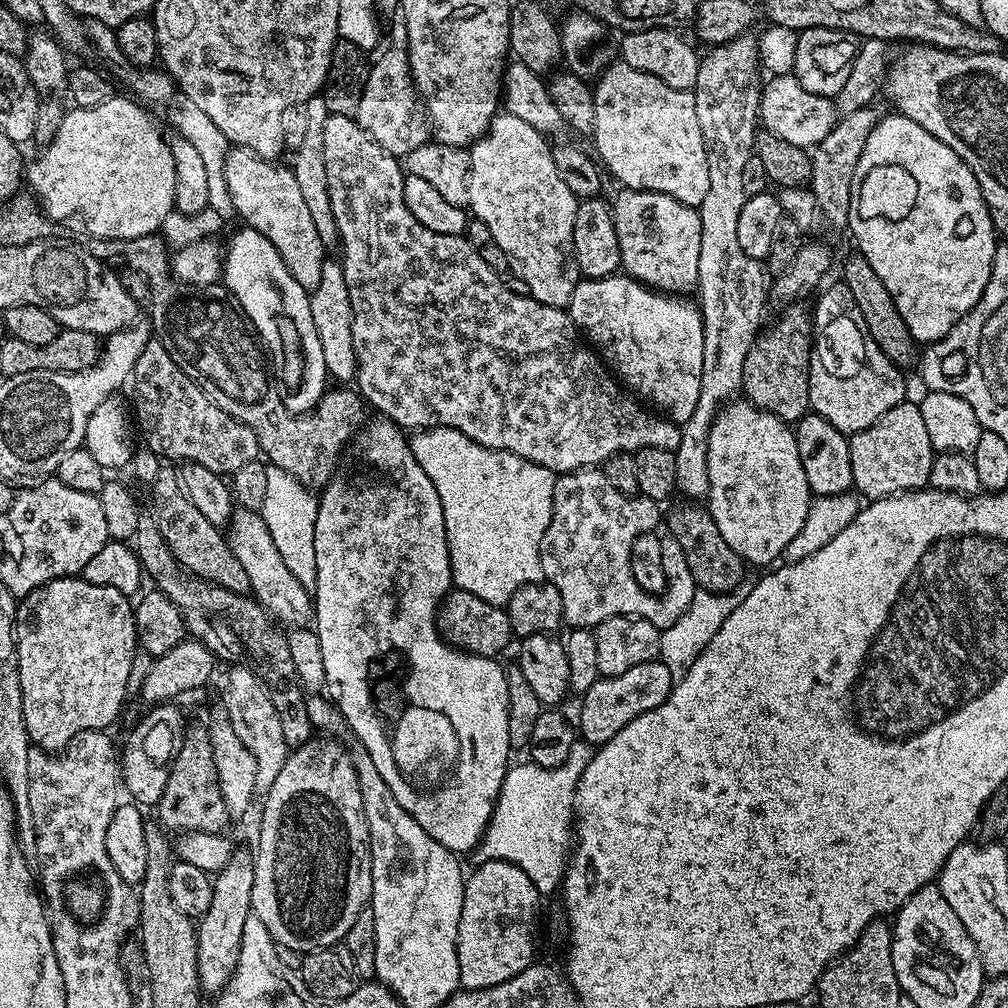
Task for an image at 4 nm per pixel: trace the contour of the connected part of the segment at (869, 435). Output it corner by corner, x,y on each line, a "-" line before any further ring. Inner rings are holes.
905,402
886,410
874,426
851,433
848,445
852,483
855,491
869,501
901,492
915,492
928,484
934,449
930,434
926,434
926,421
922,419
919,403

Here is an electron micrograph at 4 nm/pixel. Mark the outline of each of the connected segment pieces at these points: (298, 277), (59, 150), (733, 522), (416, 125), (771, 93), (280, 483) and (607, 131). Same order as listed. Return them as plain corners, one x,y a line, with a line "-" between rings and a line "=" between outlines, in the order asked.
229,147
228,150
228,185
232,195
232,210
238,217
241,216
243,223
249,228
258,230
278,250
282,262
286,262
286,270
305,290
311,290
319,286
319,276
326,259
326,249
322,238
318,238
318,230
314,226
314,221
310,218
310,210
306,207
306,201
302,199
302,193
298,182
294,182
294,174
291,167
283,163
263,160
258,158
248,148
=
113,94
109,100
102,102
102,106
73,107
65,111
57,136
42,148
41,156
26,168
27,187
28,184
32,187
31,195
38,201
44,215
53,222
64,220
67,216
77,216
84,223
89,237
97,240
133,240
159,233
164,219
173,215
176,207
172,145
167,139
164,141
159,126
148,113
151,111
135,99
124,96
=
736,398
717,412
716,421
710,426
706,458
706,470
710,474
706,507
722,538
726,538
726,546
749,565
775,565
783,557
786,546
790,546
794,534
802,530
802,522
806,522
808,507
812,505
813,494
808,489
806,470
802,470
802,458
798,458
795,431
774,414
756,408
747,399
=
403,47
392,48
371,61
366,78
366,90
362,90
362,102
354,117
362,130
382,146
390,155
403,158
410,150
429,143
430,125
422,107
422,101
416,95
416,86
412,83
412,71
408,65
408,53
=
789,74
773,76
763,85
758,120
767,131
782,138
782,142
808,150
826,138
838,121
838,113
829,97
810,94
810,90
796,81
795,75
=
266,467
266,502
262,515
266,522
266,530
270,530
270,538
274,538
274,546
282,556
282,562
290,569
290,574
302,582
309,594
315,593
318,565
314,563
314,518
318,500
309,489
305,488
286,470
=
612,62
595,81
592,97
594,126
590,136
596,139
595,155
606,172
608,167
609,174
625,189
670,194
670,198
678,198
678,202
699,209
706,190
710,190
710,170
706,166
706,146
702,126
698,126
695,95
682,88
666,86
666,82
654,78
654,74
634,70
629,64

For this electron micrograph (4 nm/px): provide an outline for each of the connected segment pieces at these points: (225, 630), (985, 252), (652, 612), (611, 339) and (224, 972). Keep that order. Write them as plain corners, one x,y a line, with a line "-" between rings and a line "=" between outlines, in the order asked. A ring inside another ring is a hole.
140,515
138,530
134,530
130,547
140,559
147,579
149,576
159,592
166,594
166,598
180,611
185,633
193,640
214,646
215,655
221,661
229,660
229,665
250,670
250,674
262,682
266,694
270,694
270,702
282,726
282,738
288,743
289,749
300,748
307,740
313,739
314,729
308,713
309,697
296,676
288,637
283,631
279,632
281,629
255,599
251,595
239,596
225,588
217,588
207,580
197,580
186,574
174,558
170,546
166,546
166,538
162,538
162,530
158,530
155,515
=
899,114
891,115
881,115
878,123
870,130
865,146
862,147
862,154
854,171
853,189
850,190
849,218
846,228
847,231
852,231
852,236
856,239
855,247
866,258
866,262
870,262
874,274
878,274
886,290
890,290
890,298
894,298
894,306
898,306
898,314
902,316
902,322
906,322
912,337
921,345
927,346
933,344
935,340
941,340
982,298
982,290
986,290
986,282
990,282
990,270
998,247
998,233
992,226
988,204
984,201
984,195
978,186
978,178
974,178
970,166
966,166
966,162
962,162
962,158
958,158
958,154
954,154
954,150
950,150
946,142
922,130
918,122
=
599,467
595,468
579,468
577,472
563,473
557,479
554,486
554,506
552,507
552,521
546,530
546,534
542,538
542,546
540,547
540,561
542,562
542,570
544,571
544,580
554,586
554,590
558,590
558,595
562,597
562,614
564,615
564,624
569,629
586,628
589,630
595,629
596,625
603,622
606,618
614,618
615,616
637,616
646,622
650,622
654,627
661,630
674,626
674,622
678,622
678,618
682,618
682,613
690,607
690,602
694,599
697,587
694,582
694,574
690,574
690,566
686,566
686,554
682,554
682,546
678,546
678,542
674,539
667,541
664,549
664,569
666,570
666,582
668,589
664,591
664,595
651,596
646,594
646,590
642,590
642,586
638,586
638,582
634,582
634,574
630,574
630,550
634,546
634,542
644,532
651,532
657,526
656,523
661,523
662,512
660,516
661,505
657,501
651,500
649,496
635,495
627,496
622,494
614,486
610,486
610,482
606,478
606,474
=
617,274
597,280
581,279
574,286
566,311
629,393
640,392
641,401
681,426
694,414
702,386
704,327
699,307
693,301
691,304
688,298
658,292
627,274
=
237,851
227,865
215,873
212,882
210,910
199,917
196,929
196,953
198,954
198,978
201,993
219,994
228,985
238,966
238,954
242,946
242,930
246,918
252,915
252,891
254,890
254,860
251,855

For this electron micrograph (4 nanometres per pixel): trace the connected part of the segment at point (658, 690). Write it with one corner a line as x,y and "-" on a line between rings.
659,658
650,662
642,662
638,666
630,666
630,670
622,670
617,676
601,676
580,697
580,724
578,720
578,736
585,744
599,746
610,742
622,726
630,726
634,718
662,706
672,692
673,686
670,669

